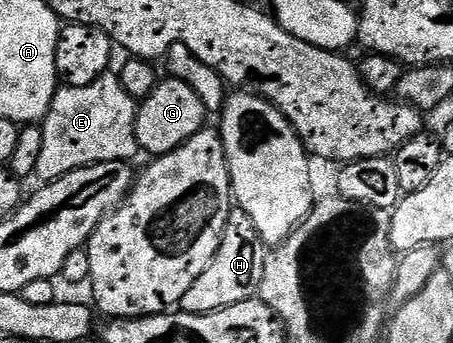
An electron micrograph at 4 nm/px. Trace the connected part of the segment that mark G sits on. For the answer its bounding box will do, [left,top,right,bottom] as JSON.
[136,77,206,157]

